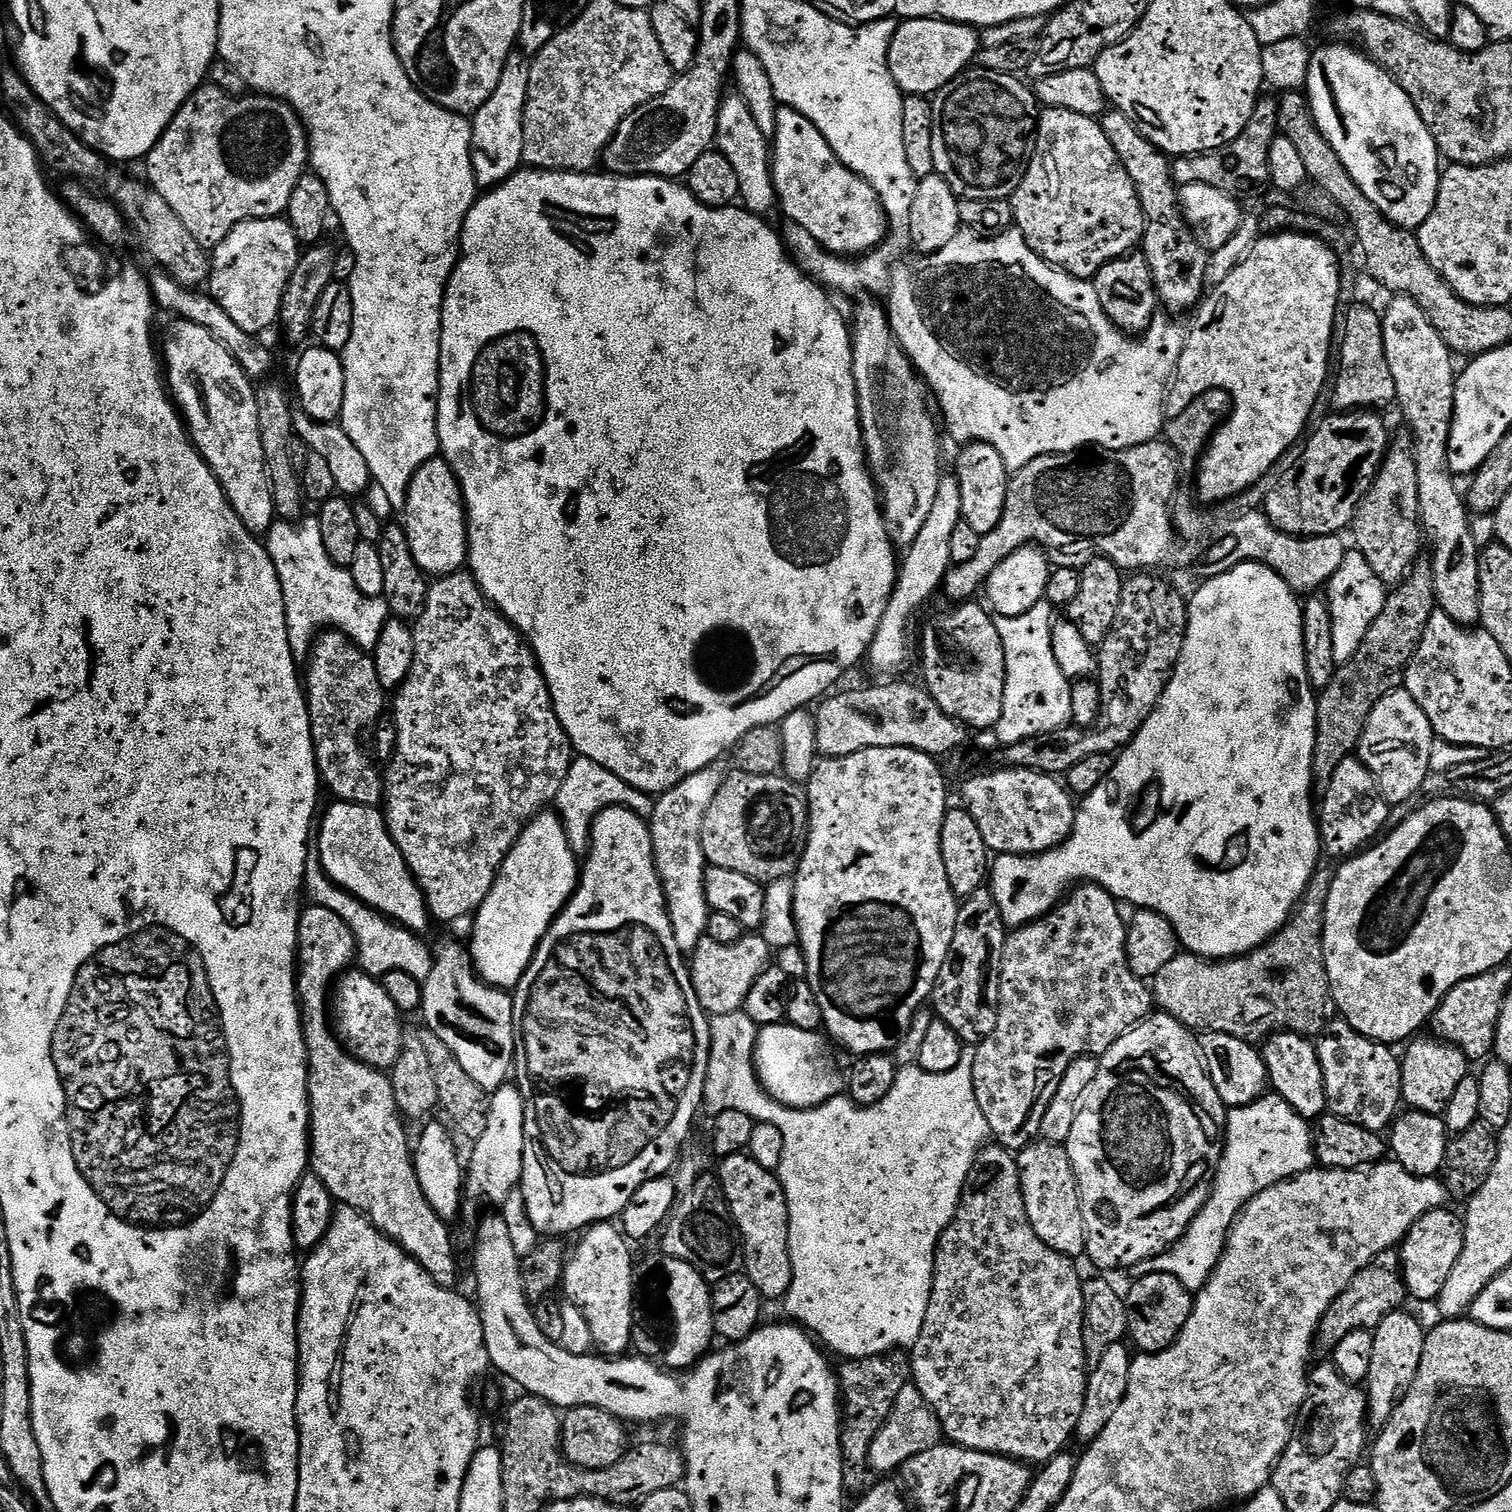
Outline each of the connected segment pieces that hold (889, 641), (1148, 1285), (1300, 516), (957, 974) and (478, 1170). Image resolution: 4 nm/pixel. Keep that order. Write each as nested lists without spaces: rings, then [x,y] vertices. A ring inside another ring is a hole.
[[[948,474],[940,481],[938,498],[934,498],[934,507],[926,518],[925,525],[918,532],[918,538],[903,553],[898,568],[898,587],[884,620],[868,647],[867,663],[872,663],[880,672],[892,672],[908,660],[908,627],[916,616],[916,611],[941,589],[944,576],[952,567],[950,558],[950,538],[954,535],[954,526],[962,522],[962,490],[955,475]]]
[[[1150,1274],[1141,1276],[1135,1281],[1129,1292],[1126,1292],[1128,1308],[1127,1339],[1140,1347],[1139,1351],[1144,1354],[1153,1352],[1165,1352],[1168,1347],[1182,1334],[1186,1322],[1192,1313],[1193,1293],[1178,1282],[1170,1274]]]
[[[1357,410],[1343,414],[1332,414],[1329,420],[1324,420],[1316,428],[1312,437],[1307,437],[1308,445],[1300,456],[1296,468],[1278,476],[1274,490],[1267,493],[1268,500],[1262,505],[1263,511],[1276,527],[1291,536],[1335,536],[1343,533],[1351,525],[1356,516],[1358,506],[1364,500],[1364,495],[1376,481],[1380,465],[1388,455],[1390,441],[1388,428],[1384,420],[1372,410]]]
[[[987,887],[978,889],[960,904],[954,938],[950,942],[946,962],[942,962],[930,1004],[938,1019],[946,1022],[946,1026],[950,1026],[950,1030],[954,1030],[965,1045],[982,1043],[994,1034],[994,1026],[998,1026],[1000,971],[1005,939],[1006,925],[1002,910],[998,910],[998,902]]]
[[[515,1083],[491,1093],[486,1131],[474,1142],[470,1180],[480,1187],[488,1200],[500,1204],[512,1191],[521,1187],[524,1179],[524,1146],[528,1143],[528,1114],[526,1096]]]

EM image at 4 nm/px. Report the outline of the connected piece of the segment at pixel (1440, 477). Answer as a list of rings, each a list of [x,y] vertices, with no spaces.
[[[1395,295],[1387,310],[1383,311],[1383,348],[1386,350],[1387,366],[1394,377],[1396,400],[1401,404],[1407,422],[1412,426],[1412,436],[1416,444],[1412,456],[1418,466],[1418,502],[1420,503],[1420,523],[1425,533],[1432,532],[1436,549],[1432,552],[1430,567],[1436,590],[1436,603],[1439,611],[1450,614],[1454,622],[1462,626],[1480,624],[1480,583],[1478,566],[1480,565],[1481,545],[1474,542],[1470,509],[1465,497],[1456,489],[1457,481],[1448,471],[1448,439],[1452,429],[1453,406],[1456,398],[1456,369],[1454,370],[1453,353],[1437,328],[1426,318],[1425,312],[1408,296]]]

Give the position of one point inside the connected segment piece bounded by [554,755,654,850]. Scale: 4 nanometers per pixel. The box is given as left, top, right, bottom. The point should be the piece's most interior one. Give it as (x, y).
(589, 789)

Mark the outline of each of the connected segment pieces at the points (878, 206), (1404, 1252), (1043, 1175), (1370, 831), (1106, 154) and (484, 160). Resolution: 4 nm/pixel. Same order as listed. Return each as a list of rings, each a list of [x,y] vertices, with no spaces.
[[[783,106],[776,109],[776,135],[774,137],[774,157],[772,162],[772,180],[776,183],[776,199],[779,207],[784,207],[787,219],[802,226],[810,238],[814,238],[827,252],[849,258],[859,257],[880,247],[889,231],[890,221],[885,204],[880,196],[858,174],[854,174],[834,154],[830,142],[806,118],[793,108]]]
[[[1447,1207],[1436,1208],[1433,1212],[1428,1212],[1422,1218],[1418,1218],[1418,1222],[1414,1222],[1414,1226],[1402,1241],[1398,1255],[1402,1265],[1404,1285],[1408,1288],[1409,1296],[1420,1299],[1437,1299],[1442,1286],[1446,1286],[1446,1278],[1450,1278],[1450,1270],[1454,1270],[1454,1262],[1458,1262],[1458,1254],[1462,1254],[1464,1221],[1459,1215],[1455,1216],[1454,1213],[1448,1211]]]
[[[1040,1138],[1019,1149],[1016,1161],[1020,1167],[1020,1185],[1026,1214],[1034,1234],[1054,1250],[1069,1258],[1083,1257],[1088,1247],[1088,1231],[1080,1205],[1080,1188],[1068,1157],[1067,1147]]]
[[[1355,755],[1348,756],[1346,762],[1338,765],[1322,800],[1324,805],[1319,805],[1318,823],[1322,852],[1327,859],[1329,856],[1335,862],[1343,862],[1369,847],[1385,831],[1390,805],[1380,795],[1374,774]]]
[[[1044,108],[1040,114],[1040,128],[1036,132],[1036,151],[1033,155],[1026,178],[1022,182],[1022,186],[1018,186],[1018,190],[1010,197],[1013,208],[1013,218],[1015,227],[1024,235],[1024,239],[1028,241],[1030,250],[1034,250],[1034,254],[1041,256],[1047,264],[1055,264],[1057,268],[1062,268],[1071,276],[1076,276],[1079,280],[1095,278],[1098,270],[1102,270],[1104,264],[1116,260],[1120,256],[1129,255],[1133,251],[1132,248],[1141,243],[1144,238],[1144,225],[1146,217],[1144,215],[1144,204],[1140,200],[1140,195],[1136,189],[1136,183],[1130,178],[1130,174],[1124,168],[1124,163],[1120,161],[1120,156],[1116,152],[1116,147],[1110,142],[1110,138],[1106,138],[1103,123],[1099,119],[1091,116],[1083,116],[1082,114],[1074,114],[1074,110],[1058,110],[1057,108]]]
[[[513,58],[504,67],[502,78],[490,94],[490,98],[471,117],[472,126],[472,165],[476,167],[476,182],[481,189],[491,190],[504,183],[521,171],[524,164],[524,111],[528,101],[528,87],[530,86],[530,64],[526,59]]]

